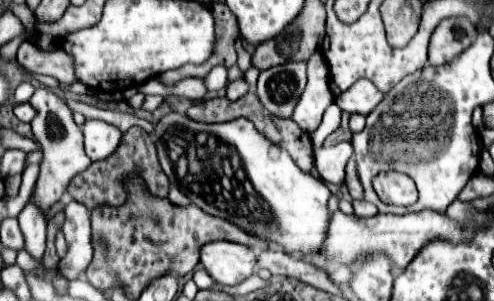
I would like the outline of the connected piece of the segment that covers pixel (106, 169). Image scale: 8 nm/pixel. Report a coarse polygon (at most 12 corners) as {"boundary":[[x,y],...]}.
{"boundary":[[132,126],[118,150],[76,174],[68,194],[96,208],[122,206],[122,176],[140,172],[168,196],[150,136]]}

